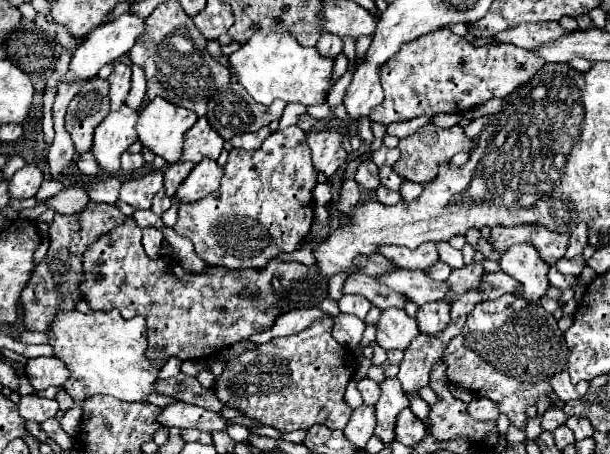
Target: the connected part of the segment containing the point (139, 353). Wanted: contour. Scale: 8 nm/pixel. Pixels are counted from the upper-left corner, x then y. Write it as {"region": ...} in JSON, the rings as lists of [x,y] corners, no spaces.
{"region":[[[59,312],[49,328],[49,344],[55,348],[55,356],[65,362],[71,376],[65,382],[67,394],[75,400],[75,406],[59,420],[61,428],[75,438],[81,404],[93,394],[111,394],[123,402],[143,402],[155,394],[163,364],[155,364],[147,356],[147,326],[143,316],[125,320],[119,312]]]}

